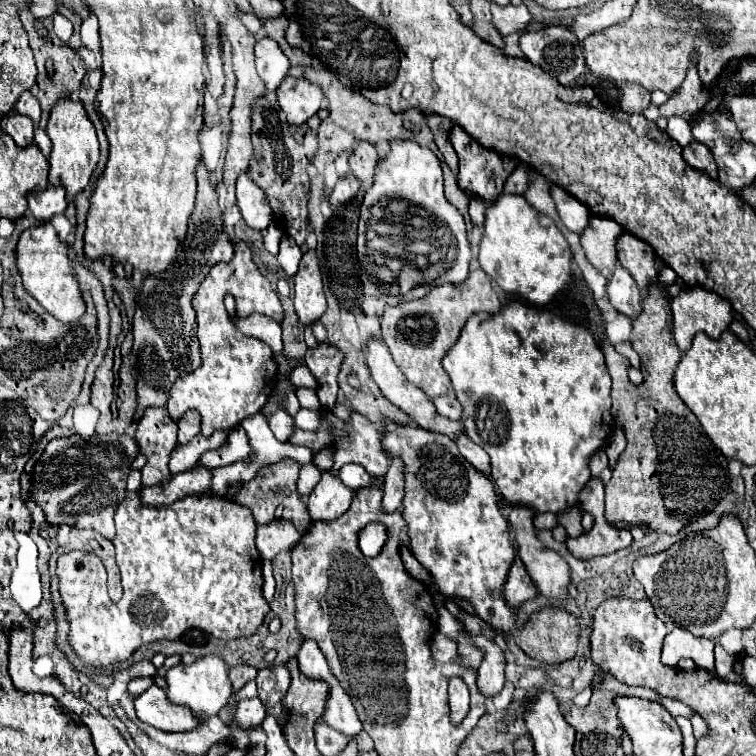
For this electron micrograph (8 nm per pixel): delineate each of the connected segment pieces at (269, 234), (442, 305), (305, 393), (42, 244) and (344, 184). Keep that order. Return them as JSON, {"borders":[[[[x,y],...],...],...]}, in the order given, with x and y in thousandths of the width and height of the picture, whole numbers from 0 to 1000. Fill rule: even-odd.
{"borders":[[[[357,296],[357,299],[347,307],[347,312],[349,312],[349,325],[352,325],[352,331],[354,331],[357,336],[368,336],[368,320],[370,320],[373,307],[370,307],[362,296]]],[[[627,357],[608,376],[585,376],[556,397],[534,399],[526,405],[511,405],[508,415],[503,418],[505,450],[513,458],[516,468],[521,471],[524,484],[534,492],[534,497],[545,508],[561,516],[563,524],[577,526],[585,521],[595,521],[601,519],[598,505],[587,487],[582,484],[582,474],[606,450],[608,437],[619,418],[638,410],[648,415],[661,413],[661,394],[653,386],[643,360]]],[[[398,512],[392,515],[390,521],[398,533],[398,540],[423,541],[425,534],[421,529],[417,516]]],[[[66,294],[42,299],[29,307],[21,323],[21,352],[26,360],[29,376],[34,378],[34,386],[42,389],[42,394],[71,421],[77,421],[79,426],[101,426],[111,415],[114,405],[106,392],[106,378],[93,354],[90,325],[79,320]]],[[[466,233],[450,235],[450,238],[444,241],[444,246],[442,246],[442,251],[437,254],[437,267],[439,267],[439,272],[447,275],[447,272],[458,270],[460,265],[466,265],[466,262],[471,259],[474,251],[476,251],[474,235],[466,235]]]]}

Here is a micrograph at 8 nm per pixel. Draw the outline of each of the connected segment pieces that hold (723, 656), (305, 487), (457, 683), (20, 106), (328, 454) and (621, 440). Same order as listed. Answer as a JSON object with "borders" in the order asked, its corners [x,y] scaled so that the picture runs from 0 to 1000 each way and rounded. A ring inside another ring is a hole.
{"borders":[[[[947,854],[947,857],[944,857],[944,865],[947,865],[947,892],[950,892],[952,897],[963,894],[963,892],[968,889],[968,884],[971,884],[974,868],[963,865],[955,854]]],[[[402,614],[397,619],[397,635],[394,635],[394,651],[397,651],[397,656],[407,656],[415,648],[415,643],[423,635],[423,627],[426,624],[415,614]]],[[[598,897],[595,910],[593,910],[593,921],[595,921],[595,955],[606,960],[622,939],[622,918],[619,918],[614,899]]],[[[32,122],[32,124],[24,130],[24,135],[21,135],[21,148],[42,156],[45,164],[53,161],[53,140],[50,140],[50,132],[48,132],[40,122]]],[[[434,590],[434,593],[423,595],[423,598],[415,603],[413,611],[415,611],[426,624],[431,624],[431,622],[437,622],[439,614],[442,614],[442,601],[444,601],[444,593],[442,593],[442,590]]],[[[815,566],[811,570],[807,586],[800,593],[800,598],[806,607],[806,616],[812,620],[820,601],[827,595],[829,583],[827,574],[821,567]]]]}

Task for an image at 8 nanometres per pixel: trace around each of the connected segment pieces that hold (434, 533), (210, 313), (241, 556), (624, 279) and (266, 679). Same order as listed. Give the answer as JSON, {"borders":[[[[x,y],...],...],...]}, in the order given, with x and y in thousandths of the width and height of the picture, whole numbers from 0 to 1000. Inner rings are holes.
{"borders":[[[[508,558],[503,571],[505,571],[505,590],[508,590],[508,598],[513,606],[529,606],[534,611],[534,659],[532,659],[532,683],[540,693],[540,725],[542,730],[548,733],[548,738],[558,746],[558,751],[569,759],[569,772],[574,772],[587,788],[593,791],[606,791],[606,794],[616,794],[619,799],[624,799],[627,804],[627,812],[643,823],[656,839],[672,839],[683,831],[683,817],[680,817],[680,804],[667,794],[667,772],[669,772],[669,765],[672,765],[672,757],[680,746],[680,738],[683,738],[683,730],[677,725],[677,717],[675,717],[675,696],[672,696],[672,688],[661,680],[661,672],[659,672],[659,656],[651,646],[651,638],[646,632],[640,632],[632,622],[627,622],[627,616],[622,616],[622,611],[616,611],[616,606],[611,606],[611,601],[606,601],[606,590],[601,590],[601,582],[595,582],[593,577],[587,574],[574,574],[569,569],[558,569],[556,563],[532,563],[532,561],[524,561],[521,569],[513,569],[516,566],[516,558]]],[[[310,320],[310,341],[304,347],[288,347],[288,352],[283,352],[270,368],[254,397],[262,418],[267,484],[230,505],[220,534],[220,541],[231,558],[239,554],[247,542],[262,542],[267,550],[270,577],[278,577],[283,569],[307,569],[323,553],[347,542],[357,526],[360,505],[366,496],[366,483],[357,460],[339,447],[323,444],[299,413],[299,386],[312,394],[312,413],[317,421],[339,413],[369,427],[374,423],[368,389],[333,347],[331,328],[325,325],[325,320]]],[[[172,651],[167,656],[167,661],[156,669],[153,683],[151,683],[153,706],[148,713],[152,724],[153,743],[160,759],[160,770],[163,775],[161,794],[153,799],[146,794],[146,788],[140,786],[140,770],[138,770],[138,749],[132,743],[130,735],[116,735],[116,733],[106,733],[106,730],[87,730],[77,738],[77,749],[74,749],[74,759],[79,767],[79,791],[87,807],[87,820],[93,825],[93,836],[90,836],[90,849],[95,854],[95,860],[103,865],[103,870],[122,884],[151,884],[159,876],[167,876],[185,854],[198,852],[198,849],[209,849],[209,847],[235,847],[246,833],[251,831],[265,831],[275,839],[280,839],[283,844],[294,844],[294,847],[304,847],[304,844],[317,844],[317,841],[331,841],[336,839],[347,823],[349,815],[354,812],[354,796],[347,788],[347,757],[344,757],[344,730],[339,728],[336,720],[336,709],[339,709],[339,690],[333,677],[325,669],[317,669],[312,664],[304,664],[302,659],[286,656],[286,653],[267,653],[267,656],[246,656],[235,664],[230,664],[228,669],[214,669],[214,672],[201,672],[201,669],[188,669],[185,659],[180,651]]],[[[823,352],[812,357],[810,368],[802,376],[802,384],[804,384],[804,397],[815,413],[836,423],[849,413],[849,386],[844,384],[839,368]]],[[[347,881],[341,886],[339,905],[341,923],[354,939],[360,939],[378,921],[378,913],[384,907],[384,889],[378,886],[378,881]]]]}

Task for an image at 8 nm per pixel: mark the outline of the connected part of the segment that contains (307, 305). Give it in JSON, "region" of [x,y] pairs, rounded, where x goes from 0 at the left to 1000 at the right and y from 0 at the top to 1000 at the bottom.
{"region":[[[413,331],[399,339],[394,362],[389,365],[389,407],[399,431],[418,426],[431,410],[423,352]]]}

